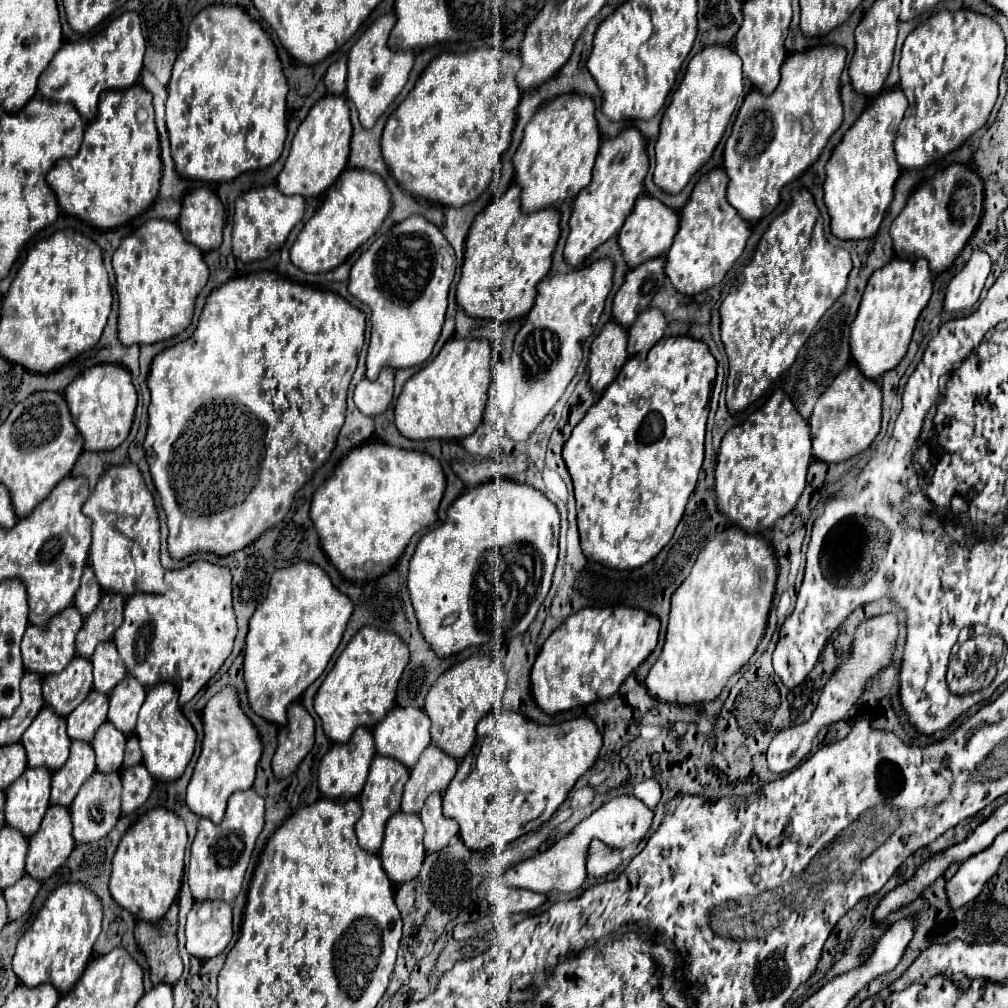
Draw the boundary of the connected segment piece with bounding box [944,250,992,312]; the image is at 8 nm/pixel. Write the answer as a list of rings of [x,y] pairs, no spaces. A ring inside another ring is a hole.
[[[976,250],[970,256],[970,260],[964,264],[964,268],[950,280],[946,288],[944,308],[948,312],[972,308],[980,298],[980,292],[984,288],[986,276],[990,274],[990,268],[992,268],[990,256],[982,250]]]

